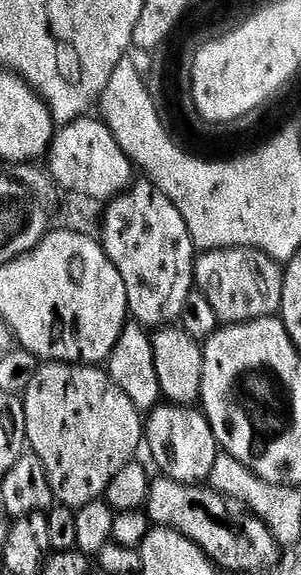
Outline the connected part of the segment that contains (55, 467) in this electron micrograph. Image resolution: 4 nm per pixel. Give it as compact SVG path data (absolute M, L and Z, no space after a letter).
M43 364L32 376L32 382L22 395L25 424L30 449L45 464L55 502L78 508L100 501L109 484L121 468L136 457L145 442L145 418L139 409L117 388L110 374L91 364Z

